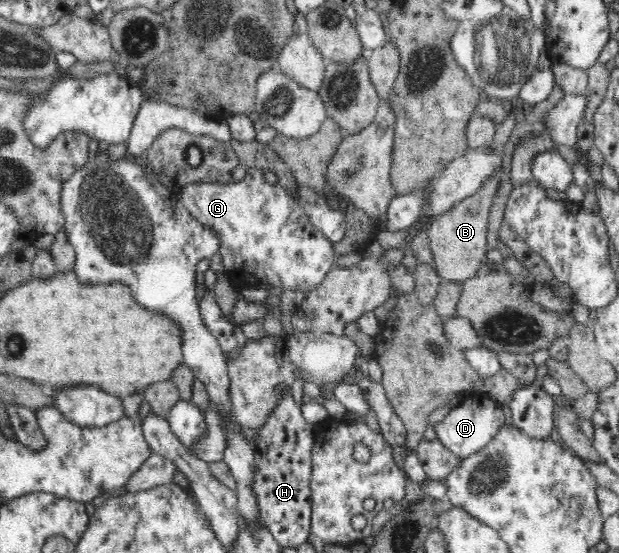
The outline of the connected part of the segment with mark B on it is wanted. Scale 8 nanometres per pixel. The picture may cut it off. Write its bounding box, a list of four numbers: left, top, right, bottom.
[427,168,503,283]

